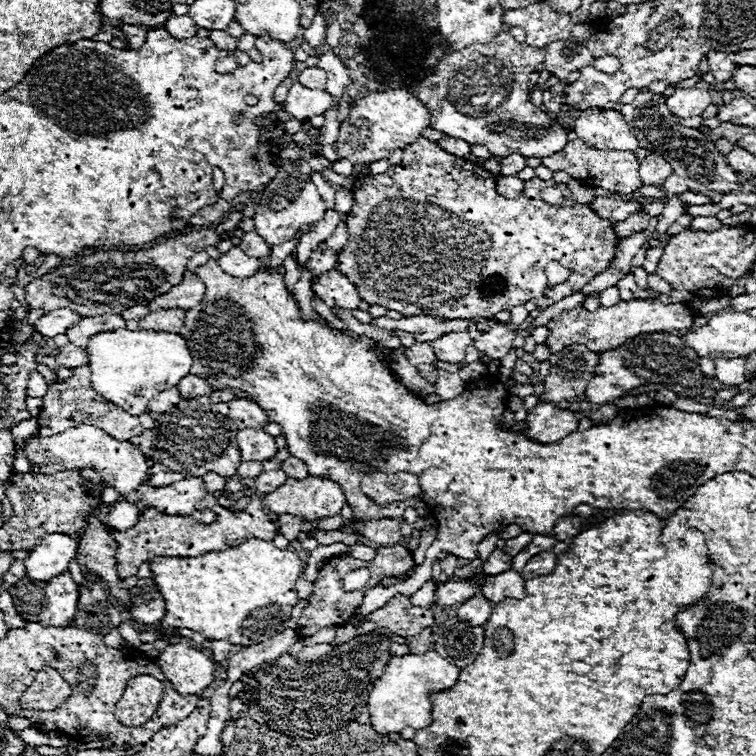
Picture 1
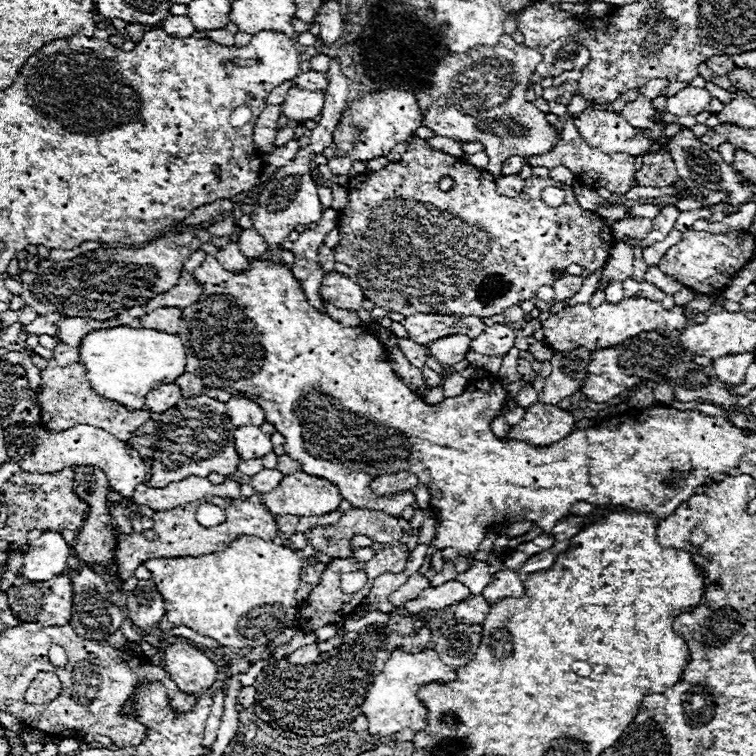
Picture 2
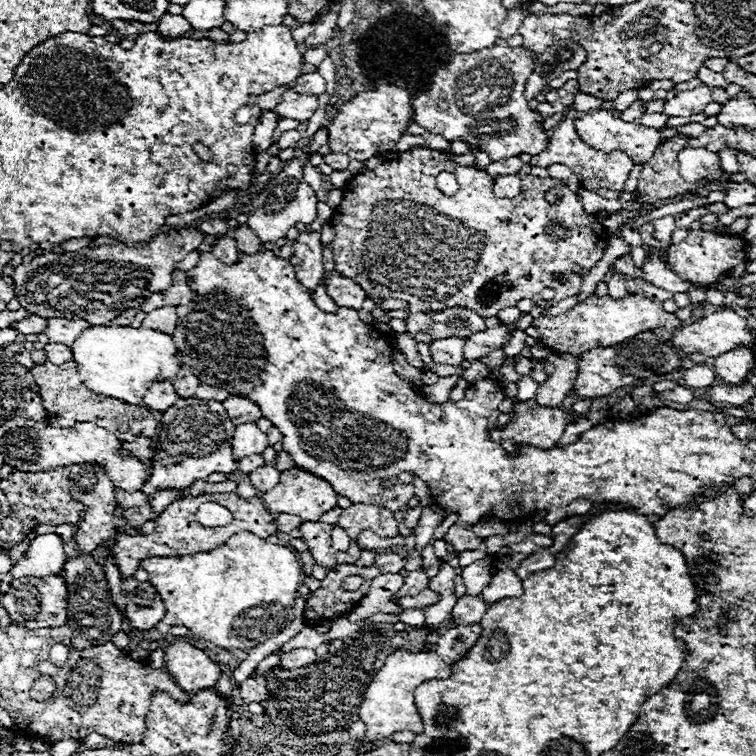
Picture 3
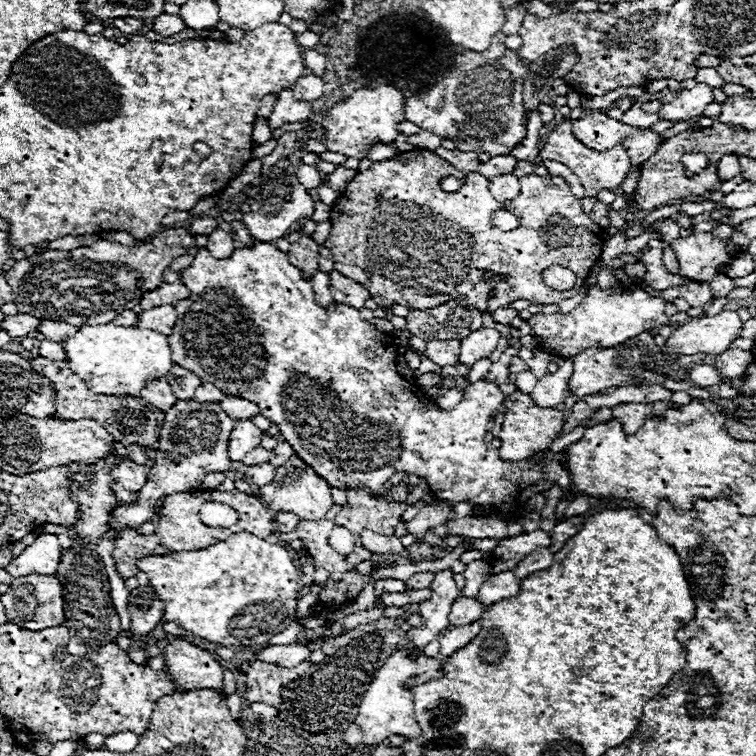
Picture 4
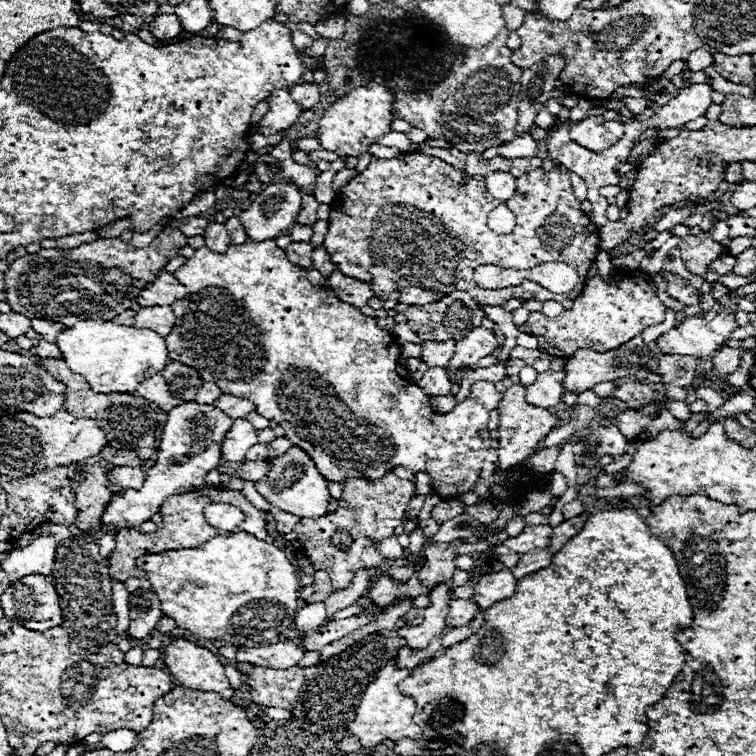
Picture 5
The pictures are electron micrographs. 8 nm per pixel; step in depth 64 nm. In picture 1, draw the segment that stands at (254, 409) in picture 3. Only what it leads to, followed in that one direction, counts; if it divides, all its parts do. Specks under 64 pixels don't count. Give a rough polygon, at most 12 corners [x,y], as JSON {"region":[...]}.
{"region":[[248,398],[228,404],[238,428],[264,428],[266,412]]}

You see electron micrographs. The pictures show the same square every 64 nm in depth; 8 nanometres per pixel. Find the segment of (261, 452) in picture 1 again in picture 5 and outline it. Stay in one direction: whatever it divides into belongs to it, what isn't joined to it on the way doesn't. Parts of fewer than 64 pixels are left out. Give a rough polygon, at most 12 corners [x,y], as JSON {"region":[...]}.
{"region":[[238,418],[222,442],[226,462],[242,462],[258,430]]}

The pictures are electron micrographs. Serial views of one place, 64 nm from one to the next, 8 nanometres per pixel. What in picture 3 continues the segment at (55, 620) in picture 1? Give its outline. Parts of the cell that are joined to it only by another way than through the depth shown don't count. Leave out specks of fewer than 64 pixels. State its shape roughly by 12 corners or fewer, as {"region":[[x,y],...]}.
{"region":[[62,576],[16,578],[4,594],[24,626],[66,624]]}

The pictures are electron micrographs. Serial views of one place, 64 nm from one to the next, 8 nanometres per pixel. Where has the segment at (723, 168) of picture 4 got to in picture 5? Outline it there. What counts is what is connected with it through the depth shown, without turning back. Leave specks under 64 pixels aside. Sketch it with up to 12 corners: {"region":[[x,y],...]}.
{"region":[[726,164],[724,178],[726,182],[740,184],[742,172],[740,164]]}

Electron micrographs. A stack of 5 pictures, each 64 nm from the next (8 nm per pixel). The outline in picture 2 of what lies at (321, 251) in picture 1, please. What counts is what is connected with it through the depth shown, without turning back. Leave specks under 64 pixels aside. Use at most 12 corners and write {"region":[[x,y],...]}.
{"region":[[322,246],[318,264],[322,272],[334,270],[334,250]]}

